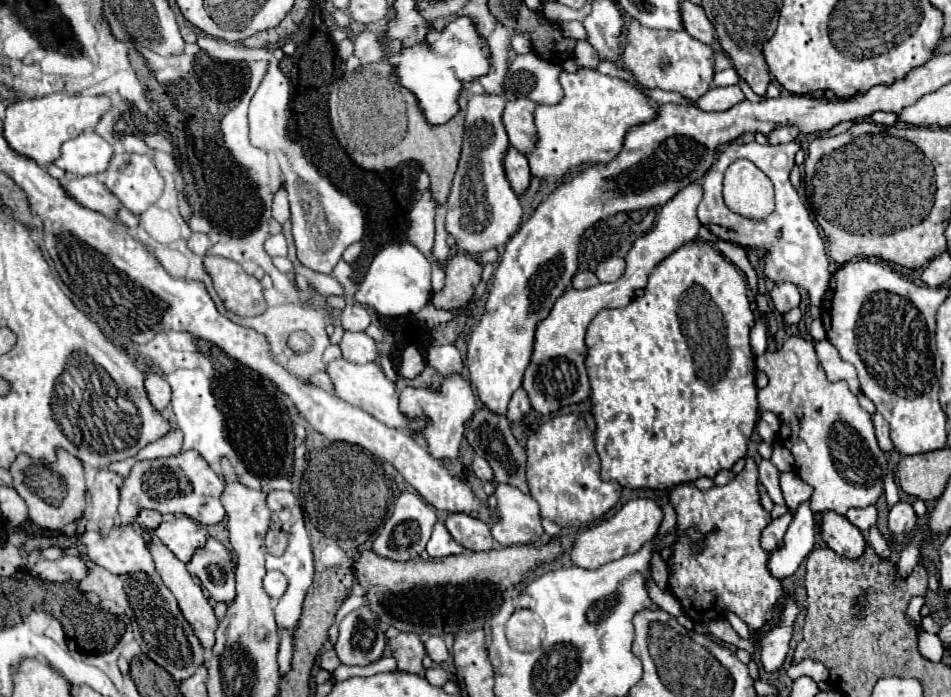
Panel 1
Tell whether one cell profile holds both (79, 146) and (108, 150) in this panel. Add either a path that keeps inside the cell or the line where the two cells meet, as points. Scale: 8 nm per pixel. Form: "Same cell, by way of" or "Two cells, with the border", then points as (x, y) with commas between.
Same cell, by way of (94, 149)

